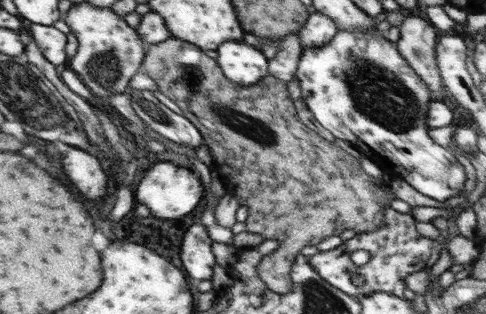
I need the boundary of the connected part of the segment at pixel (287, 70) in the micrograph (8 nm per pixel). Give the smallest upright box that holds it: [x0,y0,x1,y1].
[269,32,304,82]

